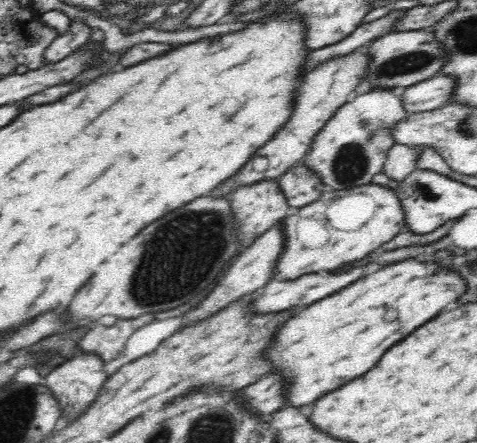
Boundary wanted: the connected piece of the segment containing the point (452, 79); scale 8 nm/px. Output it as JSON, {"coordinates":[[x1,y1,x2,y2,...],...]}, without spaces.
{"coordinates":[[442,74,409,86,403,92,405,109,408,112,436,110,452,100,459,85,459,76]]}

